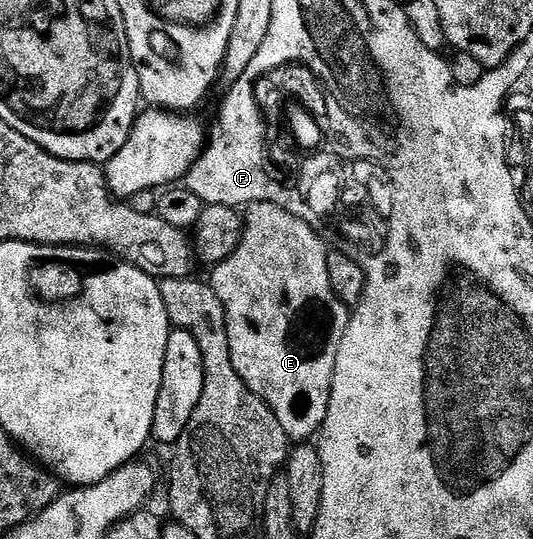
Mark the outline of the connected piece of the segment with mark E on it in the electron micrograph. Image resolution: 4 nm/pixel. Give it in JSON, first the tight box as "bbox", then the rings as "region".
{"bbox":[210,203,350,441],"region":[[[253,203],[249,206],[243,216],[244,232],[240,244],[230,257],[211,268],[210,285],[224,310],[230,361],[234,361],[238,377],[242,377],[248,388],[272,410],[274,417],[278,417],[278,425],[286,429],[289,440],[308,441],[326,421],[334,361],[338,357],[338,345],[344,336],[350,311],[331,288],[327,269],[329,245],[320,240],[319,233],[307,218],[299,219],[294,212],[279,203]]]}

